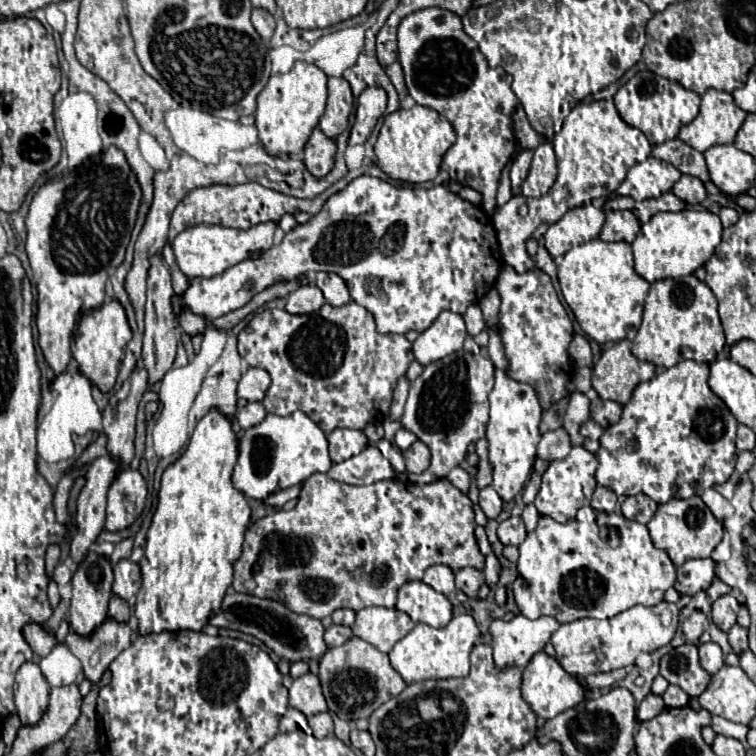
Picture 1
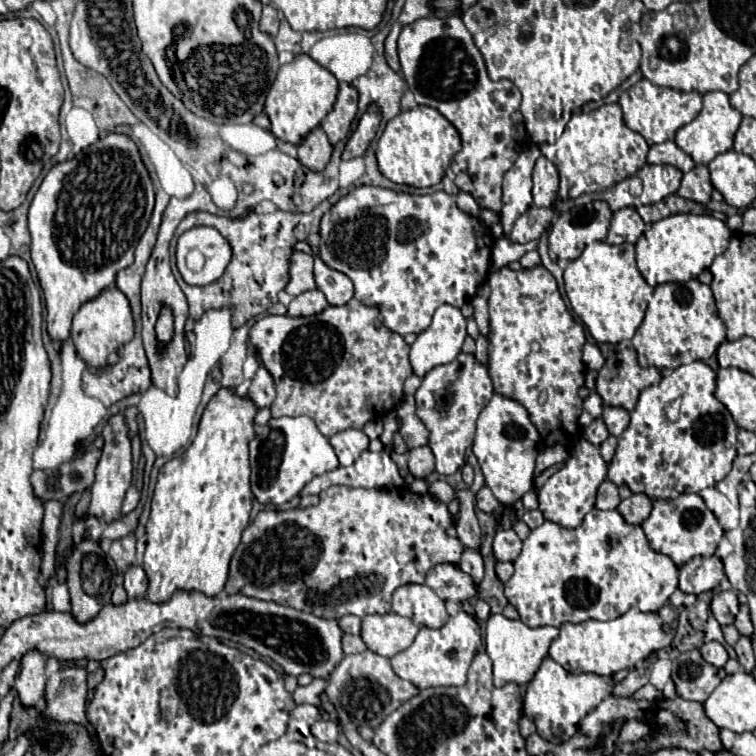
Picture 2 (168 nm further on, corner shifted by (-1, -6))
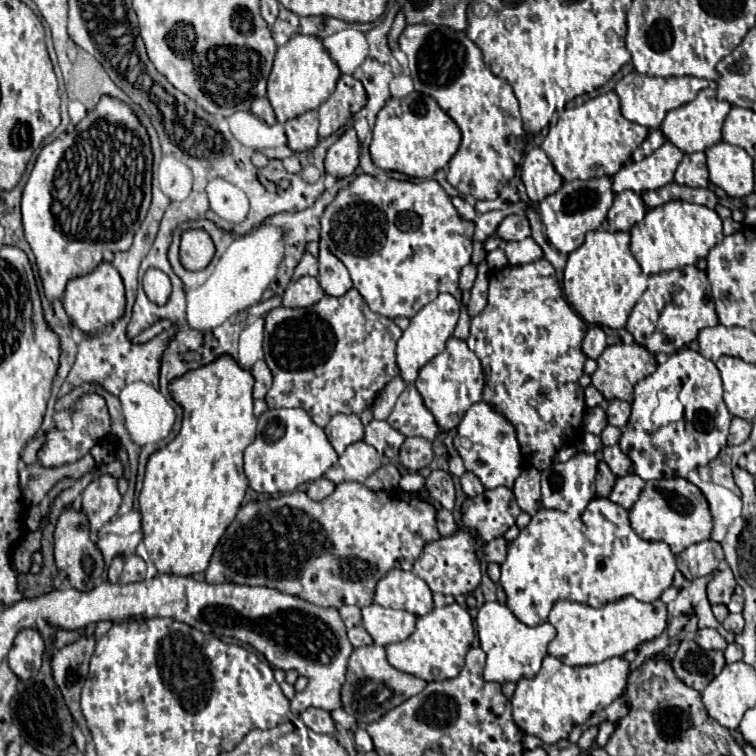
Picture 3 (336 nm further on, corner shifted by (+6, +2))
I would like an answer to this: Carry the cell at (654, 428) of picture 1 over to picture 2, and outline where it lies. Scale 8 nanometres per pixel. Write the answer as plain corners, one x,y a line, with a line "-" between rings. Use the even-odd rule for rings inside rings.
691,362
679,366
655,386
649,386
641,392
635,410
631,412
631,422
625,432
619,436
615,456
607,464
607,480
621,486
629,486
633,494
647,494
651,500
675,500
679,494
699,494
701,490
715,486
729,472
737,456
737,426
729,410
715,398
715,372
705,362
-
669,402
681,402
679,420
671,422
665,414

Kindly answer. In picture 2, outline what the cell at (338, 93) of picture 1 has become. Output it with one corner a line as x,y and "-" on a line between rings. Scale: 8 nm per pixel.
339,84
339,94
333,110
321,122
321,128
329,136
331,144
347,138
351,130
351,122
357,114
357,90
351,84

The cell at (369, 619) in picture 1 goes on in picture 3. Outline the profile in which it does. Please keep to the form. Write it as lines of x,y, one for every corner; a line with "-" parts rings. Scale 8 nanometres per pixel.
370,604
362,608
362,626
380,646
406,640
414,632
414,624
416,624
416,616
406,610
384,608
378,604

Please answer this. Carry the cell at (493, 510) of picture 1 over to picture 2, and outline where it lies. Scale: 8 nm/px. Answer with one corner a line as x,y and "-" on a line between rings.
485,486
485,488
481,488
481,492
477,492
477,506
479,506
483,512
493,514
501,504
499,504
499,500
493,496
493,492

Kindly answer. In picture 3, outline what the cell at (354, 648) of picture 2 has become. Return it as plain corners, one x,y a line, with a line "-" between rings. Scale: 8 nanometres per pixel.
354,626
348,630
348,636
350,636
350,642
354,644
354,648
358,646
364,646
364,644
372,644
372,636
364,630
364,626

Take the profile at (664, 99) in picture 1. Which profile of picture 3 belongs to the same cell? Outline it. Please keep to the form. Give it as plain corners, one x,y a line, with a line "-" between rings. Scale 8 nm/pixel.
630,72
628,76
624,76
618,84
616,84
616,94
620,96
620,104
622,104
622,116
636,122
636,124
642,124
650,130
656,130
664,116
686,104
686,102
692,102
696,98
696,94
710,86
708,80
700,80
700,78
694,78
694,76
670,76
670,78
660,78
660,76
646,76
646,74
638,74
638,72

